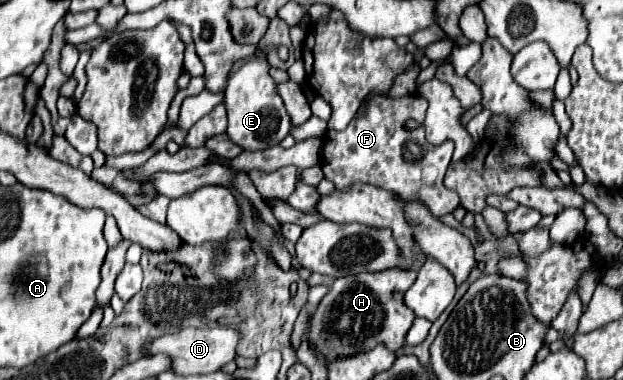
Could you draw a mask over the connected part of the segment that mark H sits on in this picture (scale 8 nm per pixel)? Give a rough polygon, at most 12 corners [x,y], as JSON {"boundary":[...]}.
{"boundary":[[414,269],[338,277],[310,319],[324,357],[386,343],[414,321]]}

